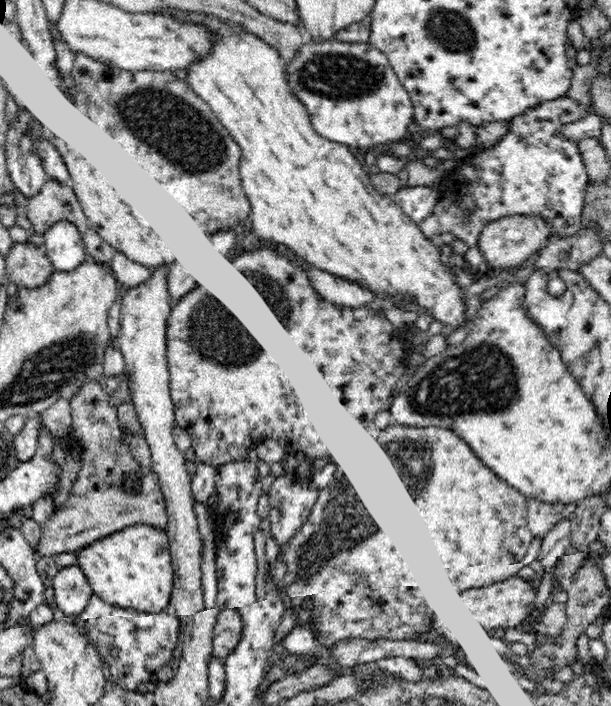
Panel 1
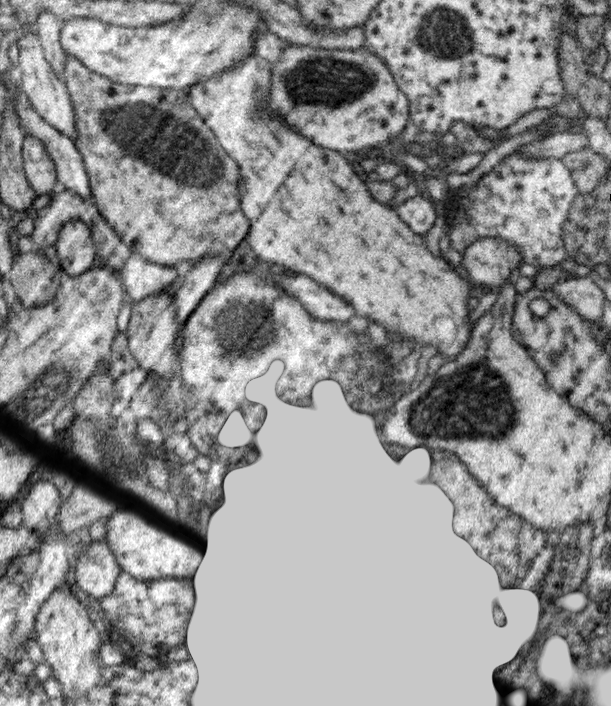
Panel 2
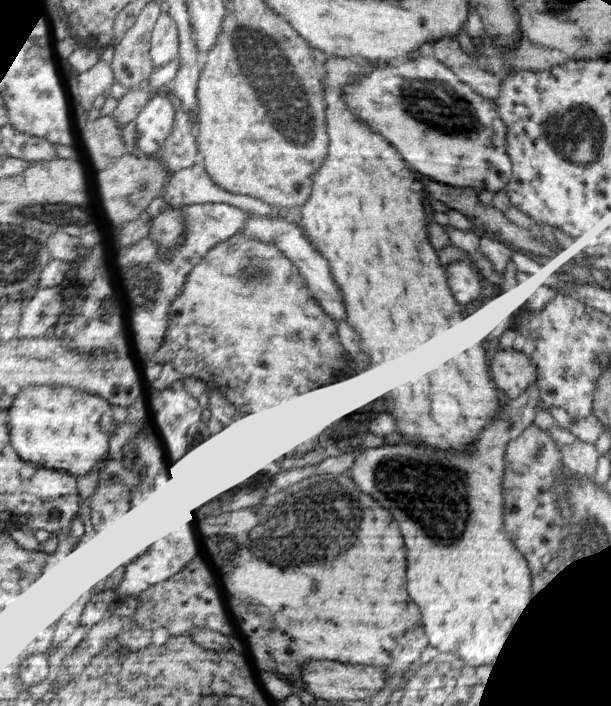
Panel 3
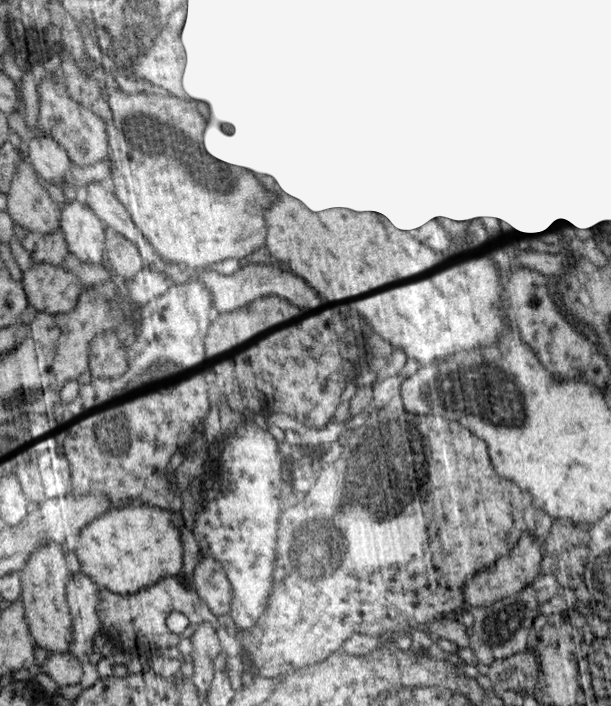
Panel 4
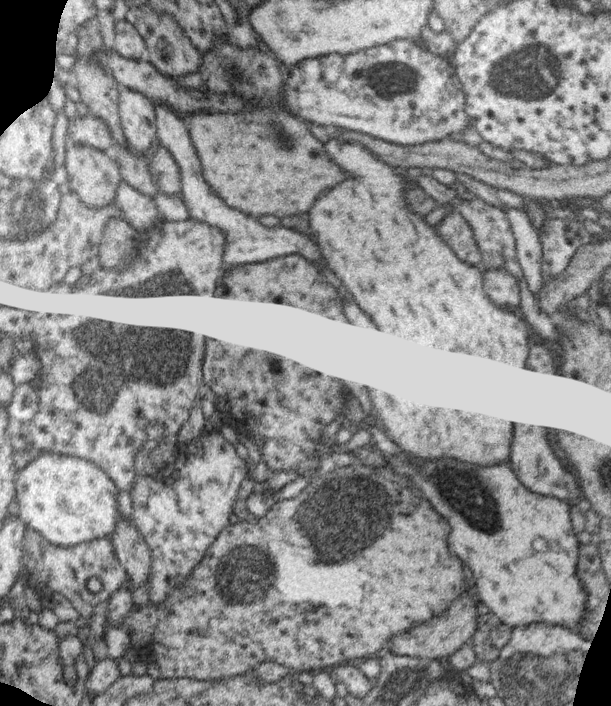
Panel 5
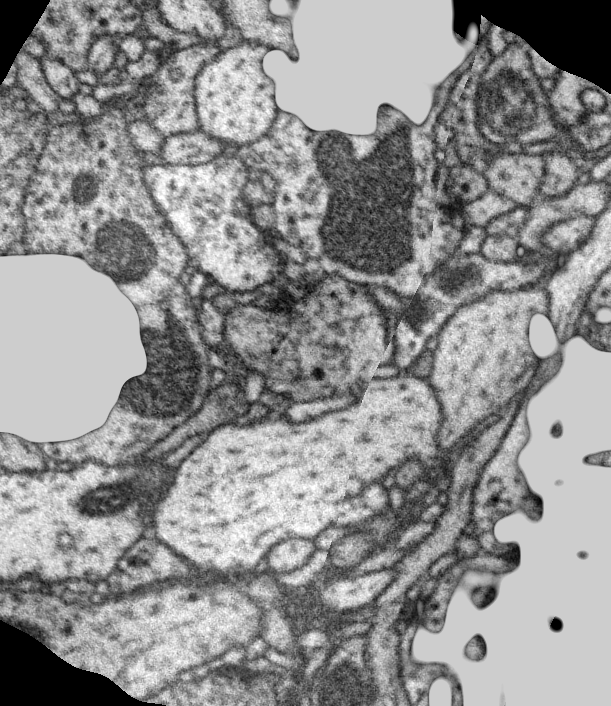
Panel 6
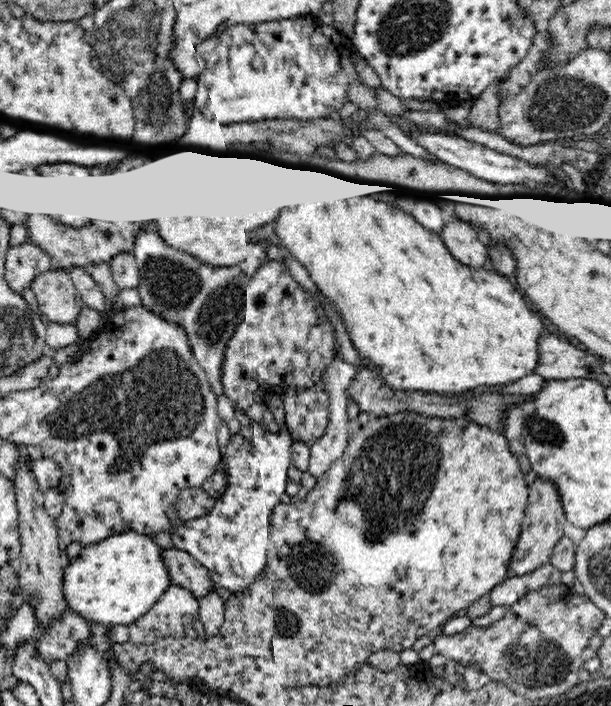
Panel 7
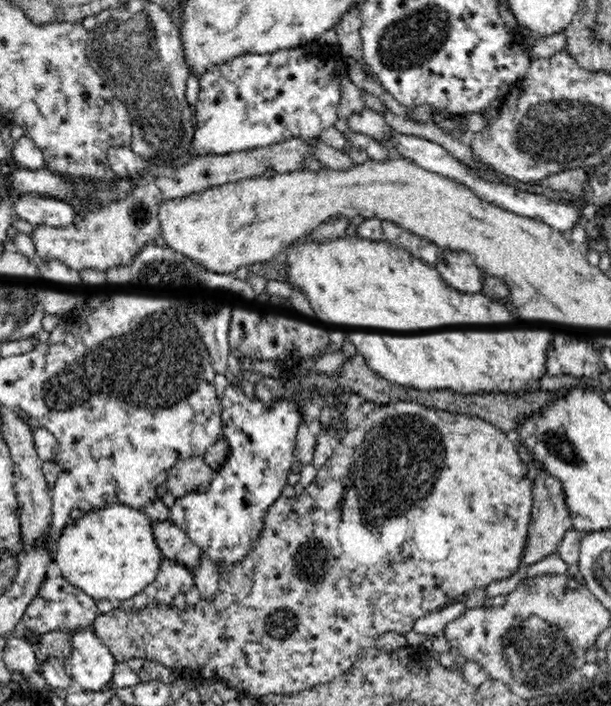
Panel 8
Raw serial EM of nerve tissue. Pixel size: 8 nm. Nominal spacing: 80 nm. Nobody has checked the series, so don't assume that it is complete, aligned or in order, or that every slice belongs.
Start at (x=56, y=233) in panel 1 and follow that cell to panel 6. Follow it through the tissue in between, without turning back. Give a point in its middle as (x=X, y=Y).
(x=563, y=237)

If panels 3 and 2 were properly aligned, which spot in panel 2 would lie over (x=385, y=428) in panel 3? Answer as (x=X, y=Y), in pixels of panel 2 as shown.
(x=403, y=377)

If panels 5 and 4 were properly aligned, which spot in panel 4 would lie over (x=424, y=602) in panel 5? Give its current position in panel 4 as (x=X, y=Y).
(x=494, y=533)

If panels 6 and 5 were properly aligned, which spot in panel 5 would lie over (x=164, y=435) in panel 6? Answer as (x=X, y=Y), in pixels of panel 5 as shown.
(x=407, y=488)

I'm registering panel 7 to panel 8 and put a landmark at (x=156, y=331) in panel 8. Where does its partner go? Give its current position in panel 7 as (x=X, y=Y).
(x=157, y=371)

